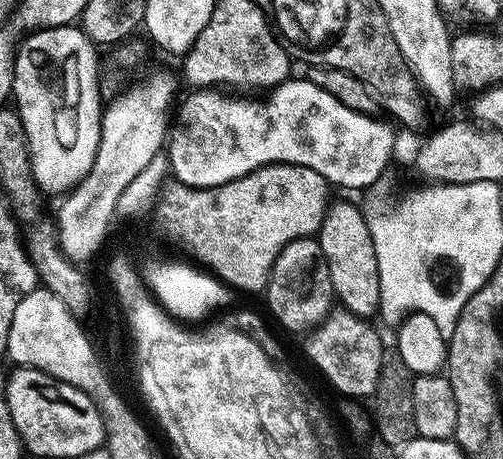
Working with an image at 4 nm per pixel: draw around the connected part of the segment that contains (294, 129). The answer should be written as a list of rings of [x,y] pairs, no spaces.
[[[289,78],[279,85],[273,87],[264,98],[250,98],[248,96],[227,96],[227,91],[217,87],[201,87],[189,91],[190,93],[181,104],[177,107],[173,115],[169,132],[166,139],[166,159],[169,163],[169,169],[175,178],[175,181],[183,183],[184,186],[202,187],[212,189],[221,186],[224,183],[230,183],[234,179],[240,179],[244,175],[256,170],[258,167],[272,165],[273,162],[294,163],[296,166],[311,168],[318,172],[333,187],[345,186],[348,190],[360,190],[372,187],[381,177],[385,175],[388,161],[392,158],[392,130],[384,122],[379,122],[376,116],[360,114],[358,111],[351,111],[346,105],[339,103],[329,92],[310,83],[307,78]]]

